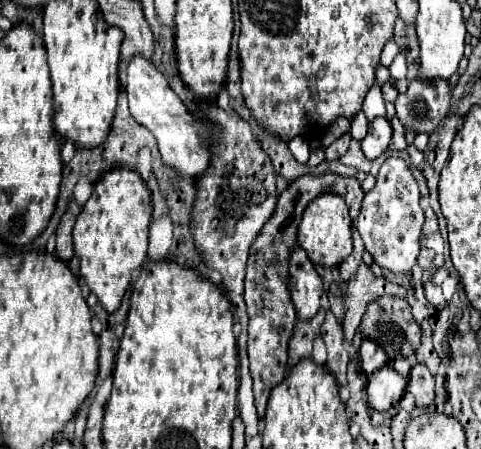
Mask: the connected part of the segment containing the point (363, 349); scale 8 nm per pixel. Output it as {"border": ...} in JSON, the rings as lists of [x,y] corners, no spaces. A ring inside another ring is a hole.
{"border":[[[367,337],[363,339],[363,343],[359,347],[359,355],[361,355],[361,369],[365,375],[371,375],[373,369],[379,369],[387,363],[387,355],[383,353],[383,349]]]}

